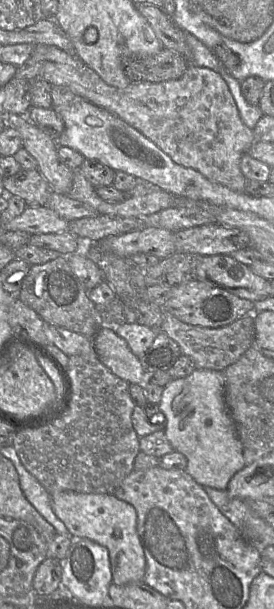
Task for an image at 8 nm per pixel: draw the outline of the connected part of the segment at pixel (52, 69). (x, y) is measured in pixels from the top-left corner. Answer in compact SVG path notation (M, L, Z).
M40 45L44 48L42 78L53 86L69 87L77 98L85 99L122 119L145 137L154 142L177 164L191 168L212 182L233 191L245 193L246 178L240 170L244 153L255 142L253 130L242 121L228 85L219 72L205 67L189 65L178 78L163 82L135 82L125 88L106 84L99 75L86 66L73 52L65 52L56 46Z

